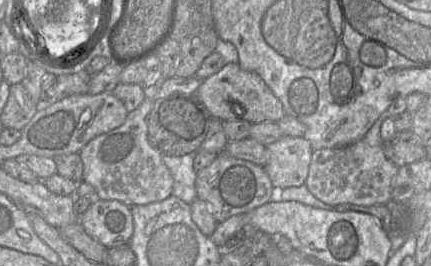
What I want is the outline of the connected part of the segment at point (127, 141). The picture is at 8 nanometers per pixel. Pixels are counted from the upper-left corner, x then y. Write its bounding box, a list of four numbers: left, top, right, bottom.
[79,97,173,207]

